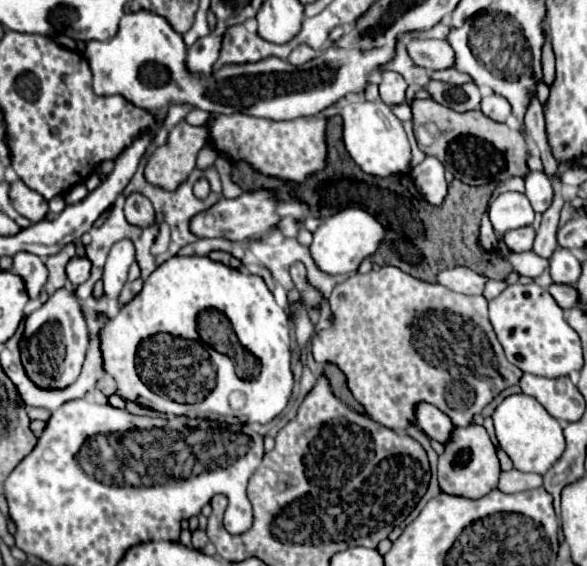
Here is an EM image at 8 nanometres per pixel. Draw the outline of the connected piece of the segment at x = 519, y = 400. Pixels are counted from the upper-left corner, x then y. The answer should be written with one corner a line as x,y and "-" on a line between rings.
517,393
505,397
493,411
493,425
499,447
509,455
513,467
519,471
543,475
565,451
565,437
557,419
553,419
531,395

